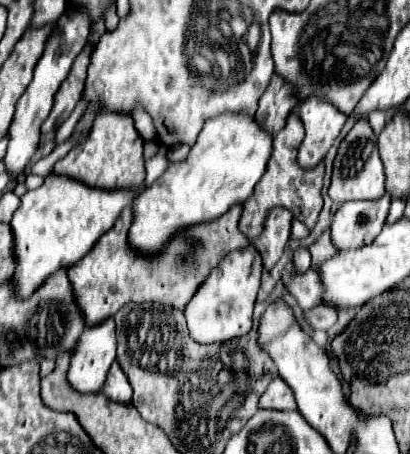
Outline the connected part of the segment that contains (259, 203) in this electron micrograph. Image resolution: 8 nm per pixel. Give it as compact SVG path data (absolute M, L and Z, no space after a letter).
M297 113L289 115L287 125L275 135L273 141L273 155L271 161L267 165L265 175L261 177L261 181L255 185L253 195L243 203L243 213L239 219L239 229L241 233L253 241L255 237L261 235L263 231L263 221L267 217L267 213L273 207L285 207L293 213L293 217L301 223L305 223L309 229L315 227L319 211L323 207L323 197L321 197L321 187L323 187L323 177L325 177L325 163L321 161L317 167L313 169L301 169L297 165L297 147L303 141L303 123L299 119Z

